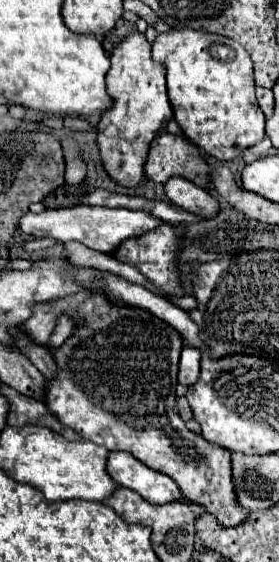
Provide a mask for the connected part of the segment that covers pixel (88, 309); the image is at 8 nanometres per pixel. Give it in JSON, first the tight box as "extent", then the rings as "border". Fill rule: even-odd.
{"extent":[21,289,247,527],"border":[[[81,289],[75,295],[67,295],[57,301],[39,303],[33,307],[31,317],[21,325],[21,329],[39,345],[47,347],[57,363],[57,375],[47,379],[49,395],[45,395],[43,403],[47,403],[49,411],[67,427],[77,431],[81,437],[105,445],[109,451],[121,449],[133,453],[147,467],[167,473],[175,479],[185,499],[203,505],[209,513],[213,513],[221,525],[235,527],[245,521],[247,509],[243,509],[233,491],[231,481],[231,457],[229,453],[209,443],[203,435],[197,435],[185,427],[185,421],[179,417],[175,407],[175,387],[177,387],[177,365],[183,349],[183,337],[179,331],[169,327],[155,315],[149,315],[145,309],[125,307],[111,303],[105,295],[89,289]],[[61,315],[73,319],[75,327],[71,337],[61,347],[47,347],[49,337],[55,329],[55,323]]]}

